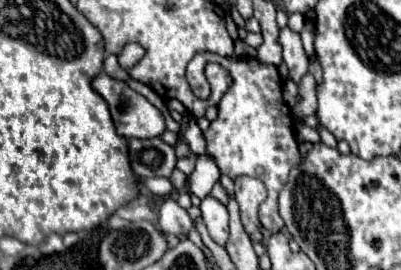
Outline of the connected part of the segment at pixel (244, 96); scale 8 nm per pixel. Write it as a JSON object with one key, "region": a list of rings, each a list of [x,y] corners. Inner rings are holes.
{"region":[[[196,53],[188,63],[186,79],[196,97],[208,99],[208,83],[204,77],[206,63],[220,63],[232,75],[232,87],[222,97],[218,105],[218,119],[210,123],[204,133],[206,139],[206,155],[218,165],[220,173],[236,179],[240,175],[256,177],[264,183],[268,195],[258,209],[258,219],[264,229],[276,233],[284,227],[284,221],[278,213],[278,195],[288,181],[288,173],[296,167],[302,157],[298,151],[298,141],[294,137],[294,119],[290,107],[282,99],[282,79],[278,75],[276,65],[260,63],[258,59],[234,59],[234,57],[218,57],[216,53]]]}

